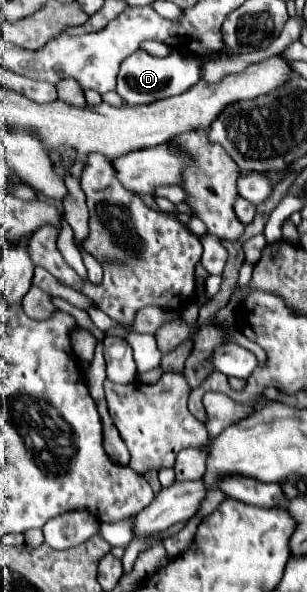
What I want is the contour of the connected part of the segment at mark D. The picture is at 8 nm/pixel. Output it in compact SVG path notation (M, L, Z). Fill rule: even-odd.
M137 50L133 56L129 56L123 62L123 68L117 76L117 94L123 98L123 102L130 106L151 104L155 100L163 100L167 96L181 94L197 84L201 78L201 66L199 62L187 54L187 52L171 52L167 58L153 58L147 56L147 52Z

